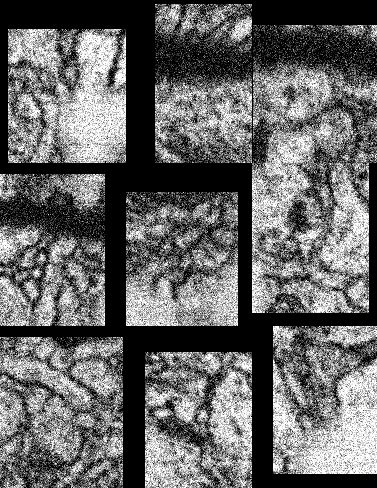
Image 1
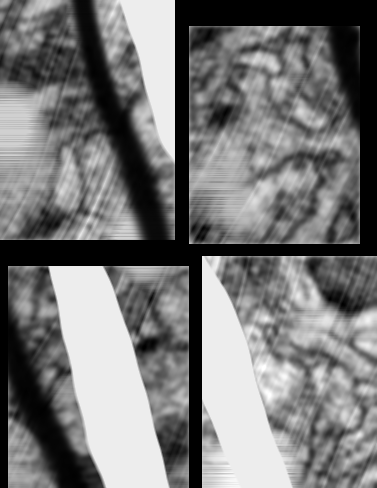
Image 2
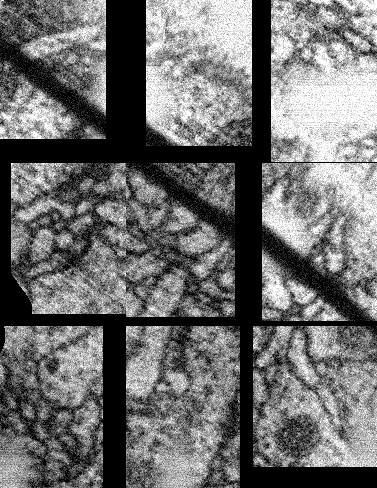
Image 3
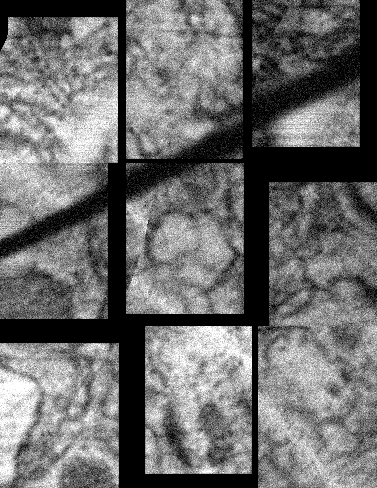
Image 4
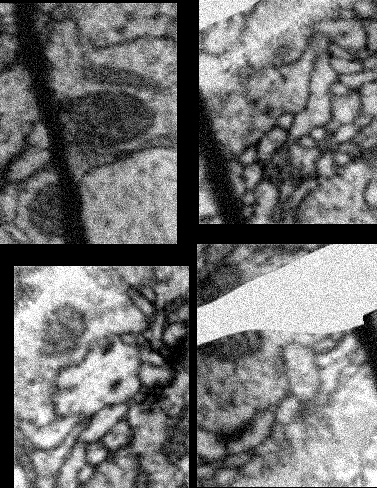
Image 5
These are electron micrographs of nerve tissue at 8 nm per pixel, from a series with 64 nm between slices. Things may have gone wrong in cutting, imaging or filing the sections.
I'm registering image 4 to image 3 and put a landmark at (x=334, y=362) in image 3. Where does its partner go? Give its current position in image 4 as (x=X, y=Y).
(x=81, y=363)

